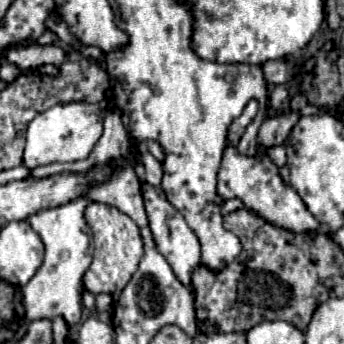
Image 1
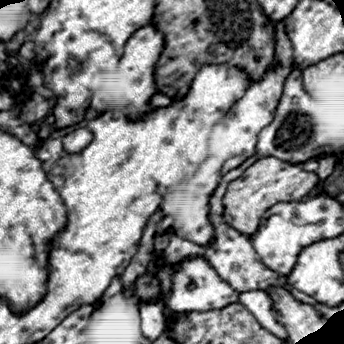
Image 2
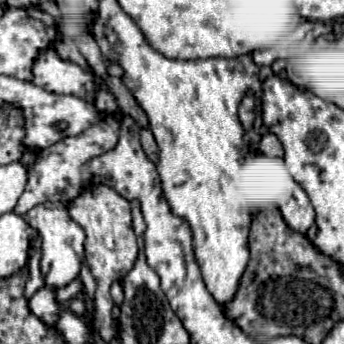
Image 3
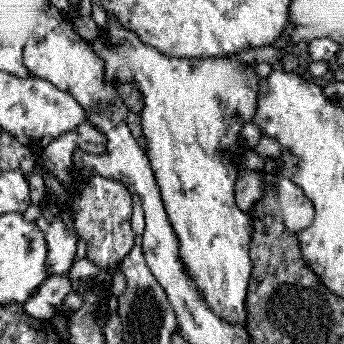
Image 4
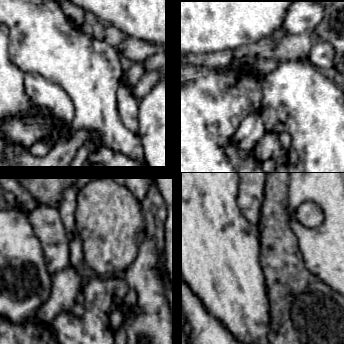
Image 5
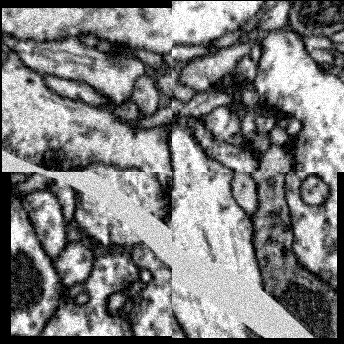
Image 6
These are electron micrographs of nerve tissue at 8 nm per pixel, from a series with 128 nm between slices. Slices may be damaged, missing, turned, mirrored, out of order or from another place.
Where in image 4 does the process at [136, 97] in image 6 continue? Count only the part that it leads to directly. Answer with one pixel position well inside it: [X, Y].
[134, 119]

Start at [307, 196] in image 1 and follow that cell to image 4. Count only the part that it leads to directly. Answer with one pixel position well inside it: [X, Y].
[326, 152]

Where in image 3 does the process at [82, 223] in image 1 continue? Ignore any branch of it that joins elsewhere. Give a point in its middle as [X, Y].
[63, 239]

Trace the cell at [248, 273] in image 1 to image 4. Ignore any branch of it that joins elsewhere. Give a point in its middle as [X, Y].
[287, 307]

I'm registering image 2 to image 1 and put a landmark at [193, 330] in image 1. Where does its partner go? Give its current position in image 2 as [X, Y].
[296, 75]

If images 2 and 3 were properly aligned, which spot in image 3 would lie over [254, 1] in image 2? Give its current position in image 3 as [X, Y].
[279, 326]

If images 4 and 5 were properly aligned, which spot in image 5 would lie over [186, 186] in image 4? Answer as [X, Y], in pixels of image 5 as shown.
[196, 188]

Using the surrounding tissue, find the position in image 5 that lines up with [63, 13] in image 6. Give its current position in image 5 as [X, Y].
[49, 0]

